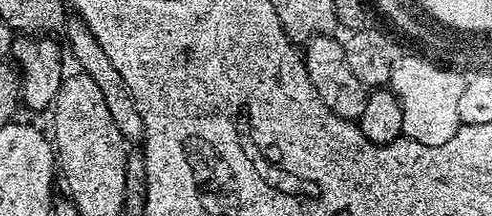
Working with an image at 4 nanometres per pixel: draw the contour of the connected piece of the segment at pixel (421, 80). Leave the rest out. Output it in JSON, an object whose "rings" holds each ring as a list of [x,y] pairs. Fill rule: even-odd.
{"rings":[[[411,59],[397,66],[395,83],[390,87],[402,104],[402,130],[408,131],[422,142],[444,142],[456,127],[456,99],[460,94],[460,79],[450,73],[431,70],[422,62]]]}

